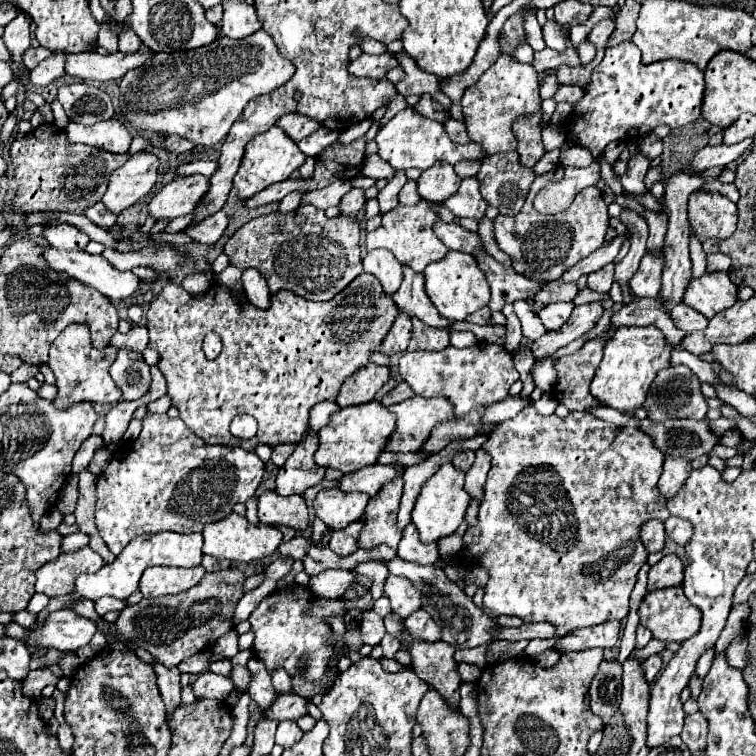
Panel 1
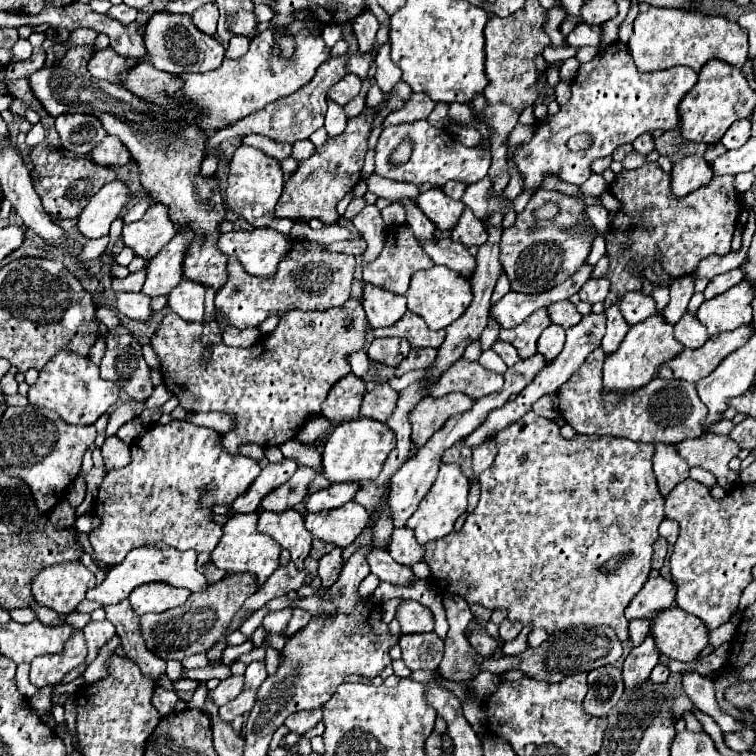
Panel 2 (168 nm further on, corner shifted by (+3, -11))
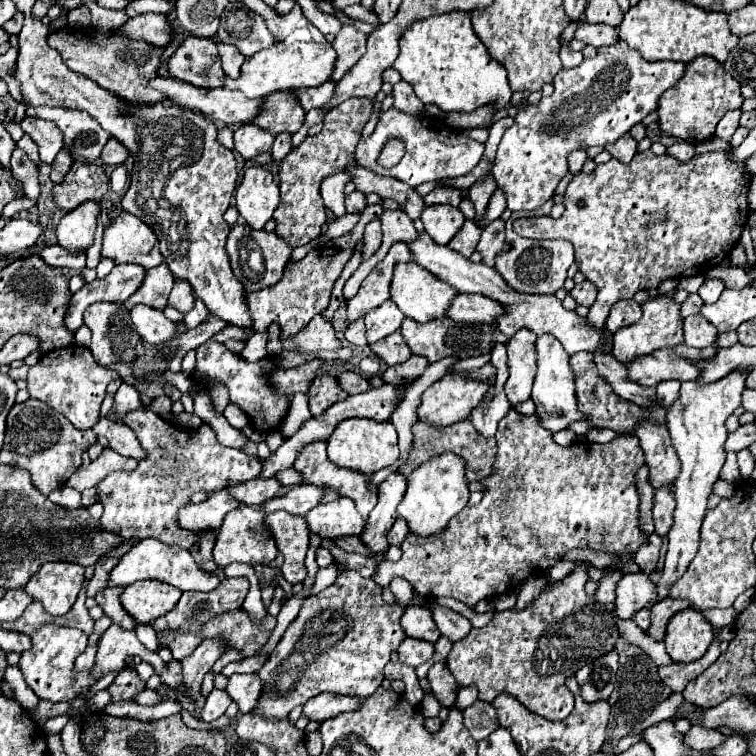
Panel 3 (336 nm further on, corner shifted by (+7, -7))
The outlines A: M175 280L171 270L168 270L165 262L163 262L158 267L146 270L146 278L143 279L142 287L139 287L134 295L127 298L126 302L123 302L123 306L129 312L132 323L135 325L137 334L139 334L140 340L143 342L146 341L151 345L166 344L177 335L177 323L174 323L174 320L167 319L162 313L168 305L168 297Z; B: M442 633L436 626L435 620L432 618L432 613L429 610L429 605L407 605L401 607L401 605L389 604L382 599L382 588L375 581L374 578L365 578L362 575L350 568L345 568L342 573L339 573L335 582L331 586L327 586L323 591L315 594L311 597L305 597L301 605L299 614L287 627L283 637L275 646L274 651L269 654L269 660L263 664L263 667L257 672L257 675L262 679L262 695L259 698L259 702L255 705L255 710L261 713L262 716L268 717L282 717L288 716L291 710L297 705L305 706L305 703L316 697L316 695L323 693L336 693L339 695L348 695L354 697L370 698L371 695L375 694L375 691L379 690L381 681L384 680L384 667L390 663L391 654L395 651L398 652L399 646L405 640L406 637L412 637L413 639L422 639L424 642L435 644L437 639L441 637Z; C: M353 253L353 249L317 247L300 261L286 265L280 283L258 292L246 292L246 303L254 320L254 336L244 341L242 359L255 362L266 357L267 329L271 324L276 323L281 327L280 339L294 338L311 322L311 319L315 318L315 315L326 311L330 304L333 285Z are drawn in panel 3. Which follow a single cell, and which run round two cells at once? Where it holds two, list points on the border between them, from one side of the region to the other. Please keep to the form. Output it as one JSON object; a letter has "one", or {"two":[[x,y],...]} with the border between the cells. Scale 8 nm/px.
{"A":{"two":[[129,312],[135,305],[139,304],[151,306],[161,312]]},"B":{"two":[[406,607],[399,622],[407,636]]},"C":"one"}

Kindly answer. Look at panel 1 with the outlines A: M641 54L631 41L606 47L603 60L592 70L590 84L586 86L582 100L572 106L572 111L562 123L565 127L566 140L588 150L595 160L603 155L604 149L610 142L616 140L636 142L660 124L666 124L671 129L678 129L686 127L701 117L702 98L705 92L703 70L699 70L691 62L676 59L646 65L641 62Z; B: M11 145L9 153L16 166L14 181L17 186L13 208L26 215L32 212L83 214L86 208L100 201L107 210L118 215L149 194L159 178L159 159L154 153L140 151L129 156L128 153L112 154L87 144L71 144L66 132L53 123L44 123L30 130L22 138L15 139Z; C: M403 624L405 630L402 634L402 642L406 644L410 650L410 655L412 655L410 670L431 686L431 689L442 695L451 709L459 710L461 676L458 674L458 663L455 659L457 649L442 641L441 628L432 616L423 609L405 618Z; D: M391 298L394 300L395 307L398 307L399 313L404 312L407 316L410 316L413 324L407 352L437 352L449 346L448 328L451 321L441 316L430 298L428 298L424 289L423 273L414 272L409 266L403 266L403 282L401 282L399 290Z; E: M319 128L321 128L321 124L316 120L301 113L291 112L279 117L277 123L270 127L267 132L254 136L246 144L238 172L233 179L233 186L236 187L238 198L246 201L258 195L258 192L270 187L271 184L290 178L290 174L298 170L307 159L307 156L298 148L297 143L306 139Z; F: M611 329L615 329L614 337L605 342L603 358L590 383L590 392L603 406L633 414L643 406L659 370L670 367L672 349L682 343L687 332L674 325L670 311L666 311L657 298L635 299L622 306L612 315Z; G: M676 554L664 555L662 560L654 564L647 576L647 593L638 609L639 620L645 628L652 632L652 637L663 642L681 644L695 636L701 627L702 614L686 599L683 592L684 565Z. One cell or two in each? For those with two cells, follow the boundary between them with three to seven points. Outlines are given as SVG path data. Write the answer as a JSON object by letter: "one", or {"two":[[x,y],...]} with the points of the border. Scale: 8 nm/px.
{"A":"one","B":{"two":[[129,156],[109,176],[107,187],[101,196],[101,200]]},"C":{"two":[[405,630],[415,639],[428,642],[441,641]]},"D":{"two":[[411,319],[417,317],[427,325],[447,329]]},"E":{"two":[[275,125],[286,134],[297,142]]},"F":{"two":[[615,329],[619,325],[645,326],[651,324],[662,333],[669,343],[674,345]]},"G":{"two":[[681,585],[664,588],[647,591]]}}

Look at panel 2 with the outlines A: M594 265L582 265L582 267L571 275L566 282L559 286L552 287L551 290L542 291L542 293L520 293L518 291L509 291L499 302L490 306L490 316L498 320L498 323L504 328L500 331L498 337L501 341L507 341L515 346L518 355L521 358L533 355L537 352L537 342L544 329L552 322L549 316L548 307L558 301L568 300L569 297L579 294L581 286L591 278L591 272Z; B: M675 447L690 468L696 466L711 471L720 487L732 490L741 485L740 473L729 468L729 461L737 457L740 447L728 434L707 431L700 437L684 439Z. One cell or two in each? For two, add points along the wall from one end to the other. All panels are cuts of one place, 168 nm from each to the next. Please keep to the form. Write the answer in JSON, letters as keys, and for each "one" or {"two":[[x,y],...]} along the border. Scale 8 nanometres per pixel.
{"A":{"two":[[547,308],[545,306],[538,308],[531,312],[517,326],[504,329]]},"B":"one"}

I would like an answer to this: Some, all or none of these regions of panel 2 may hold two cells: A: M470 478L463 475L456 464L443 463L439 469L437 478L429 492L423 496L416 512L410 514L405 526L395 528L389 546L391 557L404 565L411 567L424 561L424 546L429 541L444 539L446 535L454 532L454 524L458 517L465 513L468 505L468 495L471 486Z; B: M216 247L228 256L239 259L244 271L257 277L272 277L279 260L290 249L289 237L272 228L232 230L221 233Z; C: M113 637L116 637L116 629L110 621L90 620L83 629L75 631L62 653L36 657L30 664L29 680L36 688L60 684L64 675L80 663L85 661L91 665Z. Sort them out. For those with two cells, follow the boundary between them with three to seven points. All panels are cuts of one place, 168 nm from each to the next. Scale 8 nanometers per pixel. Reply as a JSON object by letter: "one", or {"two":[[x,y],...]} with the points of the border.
{"A":{"two":[[405,524],[413,532],[415,540],[423,546]]},"B":"one","C":{"two":[[80,630],[86,646],[84,660]]}}

